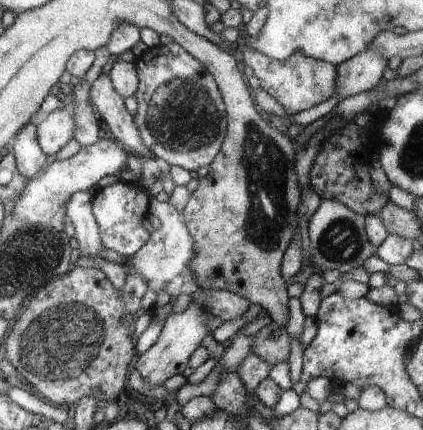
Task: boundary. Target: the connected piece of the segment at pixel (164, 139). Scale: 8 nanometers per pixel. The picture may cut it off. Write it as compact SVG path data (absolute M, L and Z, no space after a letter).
M174 41L167 46L160 44L149 50L143 49L133 61L138 77L138 90L134 97L139 104L134 122L143 143L153 156L163 159L171 167L176 165L187 171L197 171L201 166L211 165L224 145L228 123L223 96L207 66Z

